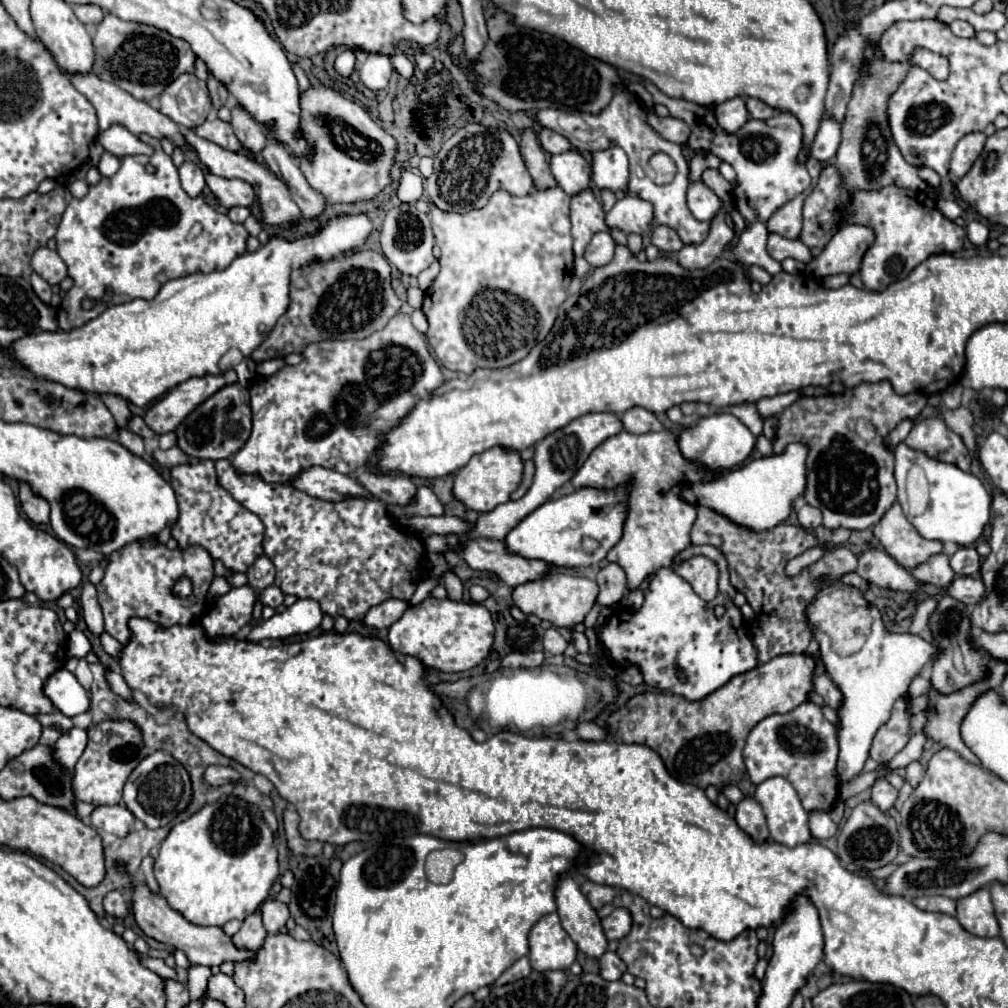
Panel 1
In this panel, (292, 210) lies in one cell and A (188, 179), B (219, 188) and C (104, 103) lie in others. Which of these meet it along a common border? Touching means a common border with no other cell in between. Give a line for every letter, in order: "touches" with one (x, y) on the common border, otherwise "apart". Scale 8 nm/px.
A: touches (201, 164)
B: touches (235, 177)
C: touches (185, 140)

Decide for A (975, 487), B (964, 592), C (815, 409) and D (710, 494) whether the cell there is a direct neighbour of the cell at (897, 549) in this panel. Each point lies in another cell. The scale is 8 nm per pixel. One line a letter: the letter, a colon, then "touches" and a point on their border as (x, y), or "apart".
A: touches (917, 530)
B: apart
C: touches (885, 512)
D: apart

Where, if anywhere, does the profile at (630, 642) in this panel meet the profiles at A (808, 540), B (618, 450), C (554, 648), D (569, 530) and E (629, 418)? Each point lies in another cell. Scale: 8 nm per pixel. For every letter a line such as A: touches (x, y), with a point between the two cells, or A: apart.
A: touches (723, 557)
B: touches (680, 551)
C: apart
D: apart
E: apart

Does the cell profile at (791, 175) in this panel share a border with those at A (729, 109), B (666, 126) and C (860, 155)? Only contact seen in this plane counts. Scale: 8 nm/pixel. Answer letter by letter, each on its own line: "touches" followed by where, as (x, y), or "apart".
A: touches (722, 129)
B: touches (687, 123)
C: apart

